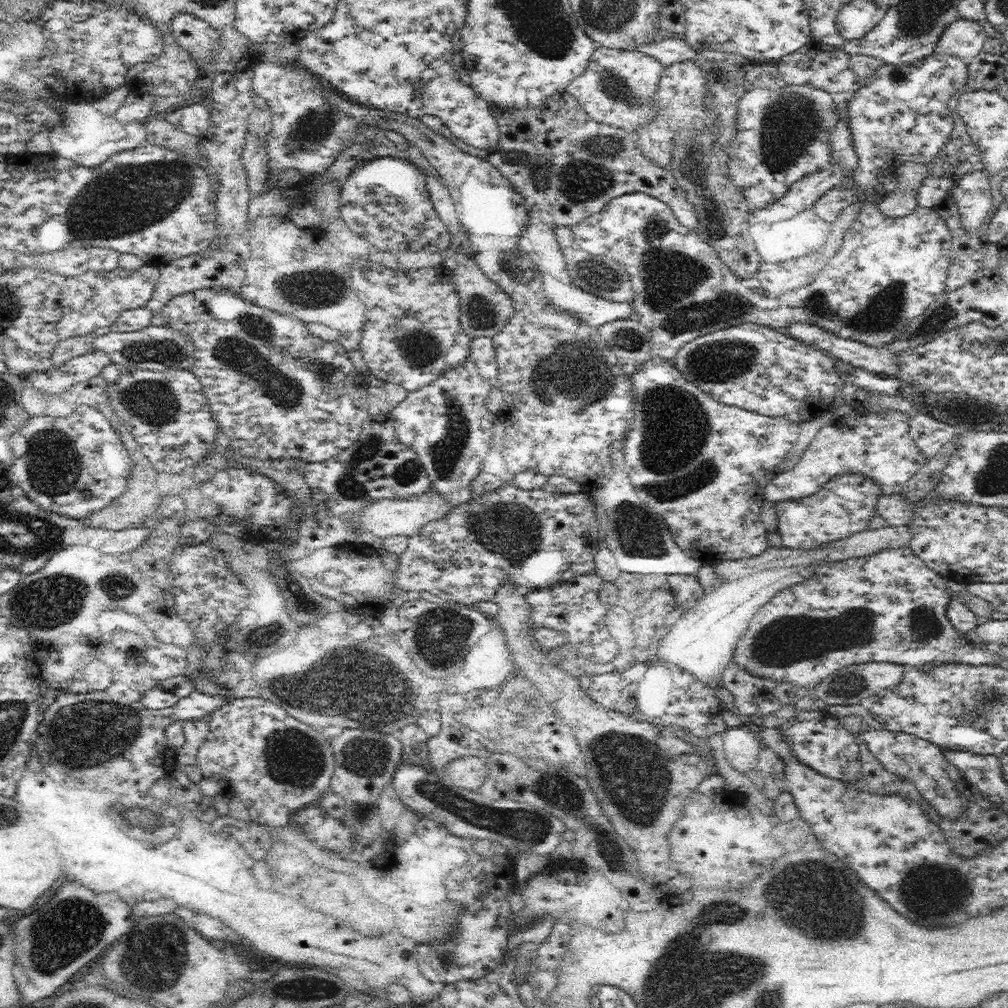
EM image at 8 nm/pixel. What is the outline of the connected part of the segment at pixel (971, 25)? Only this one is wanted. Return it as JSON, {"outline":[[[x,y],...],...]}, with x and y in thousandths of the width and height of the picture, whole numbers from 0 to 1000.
{"outline":[[[952,17],[938,27],[926,48],[926,53],[952,58],[961,64],[972,51],[983,47],[985,40],[978,24]]]}

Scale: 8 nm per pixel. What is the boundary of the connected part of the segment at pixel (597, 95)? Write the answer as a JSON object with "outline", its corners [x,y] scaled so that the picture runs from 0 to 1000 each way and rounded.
{"outline":[[[592,46],[583,67],[563,85],[584,120],[632,133],[651,117],[653,107],[647,95],[657,75],[657,63],[651,57],[635,50],[611,50]]]}

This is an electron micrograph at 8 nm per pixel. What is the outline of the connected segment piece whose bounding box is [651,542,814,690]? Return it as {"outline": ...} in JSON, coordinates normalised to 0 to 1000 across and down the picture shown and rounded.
{"outline":[[[768,538],[752,552],[712,557],[706,562],[709,569],[715,573],[714,581],[699,584],[697,591],[691,594],[691,598],[686,604],[679,605],[677,611],[653,635],[651,650],[646,654],[654,654],[674,663],[679,669],[686,670],[688,677],[692,677],[702,685],[704,683],[714,685],[717,667],[720,660],[728,654],[730,641],[742,625],[744,614],[750,609],[753,602],[761,598],[774,585],[795,578],[800,572],[806,571],[808,559],[780,548],[775,541]]]}

